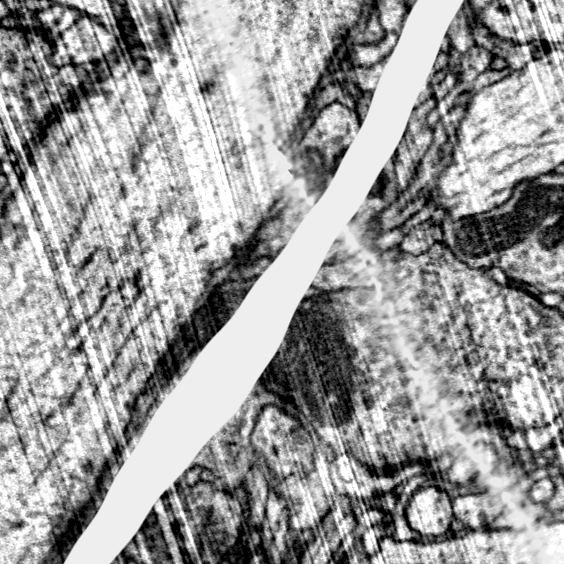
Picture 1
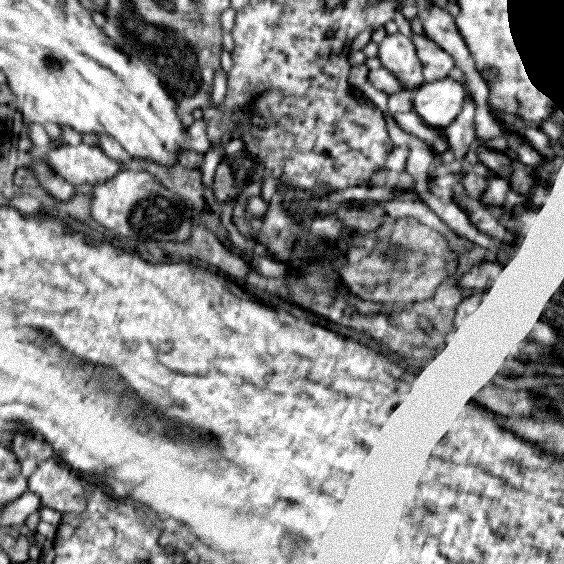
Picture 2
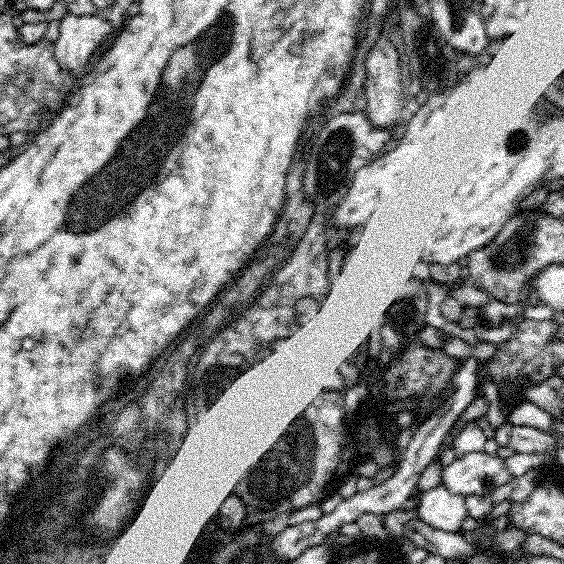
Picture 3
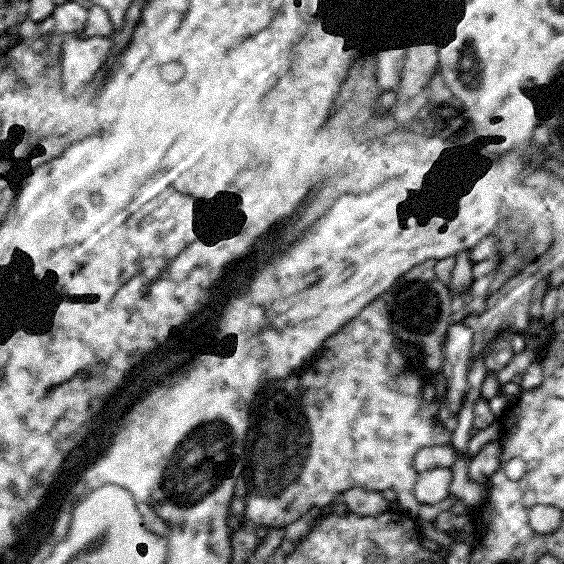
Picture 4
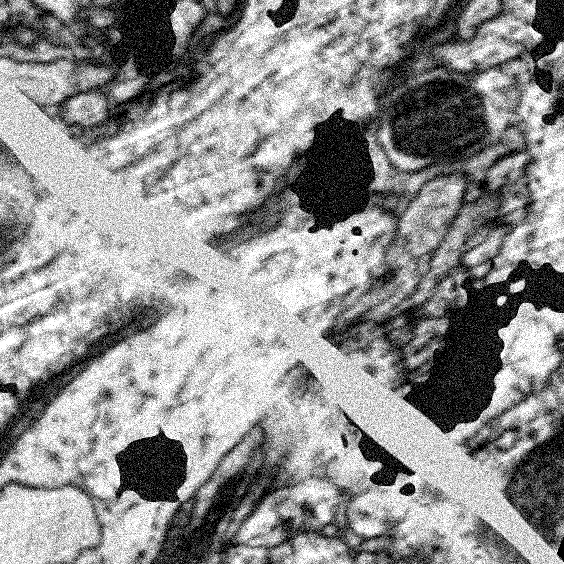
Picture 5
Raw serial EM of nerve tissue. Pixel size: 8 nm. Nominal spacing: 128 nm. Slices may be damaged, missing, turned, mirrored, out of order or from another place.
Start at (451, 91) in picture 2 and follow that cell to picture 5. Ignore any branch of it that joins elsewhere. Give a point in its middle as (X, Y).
(371, 512)

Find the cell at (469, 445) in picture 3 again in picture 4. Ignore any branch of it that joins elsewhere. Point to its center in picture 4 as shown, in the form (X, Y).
(457, 344)

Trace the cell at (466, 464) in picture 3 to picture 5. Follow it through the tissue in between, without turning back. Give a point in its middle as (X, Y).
(307, 508)

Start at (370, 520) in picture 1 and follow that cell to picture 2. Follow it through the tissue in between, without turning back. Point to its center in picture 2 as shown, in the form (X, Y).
(462, 131)

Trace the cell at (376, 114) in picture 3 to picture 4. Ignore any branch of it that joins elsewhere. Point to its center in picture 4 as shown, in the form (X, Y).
(391, 57)

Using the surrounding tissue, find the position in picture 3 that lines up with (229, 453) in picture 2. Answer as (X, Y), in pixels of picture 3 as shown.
(74, 229)

